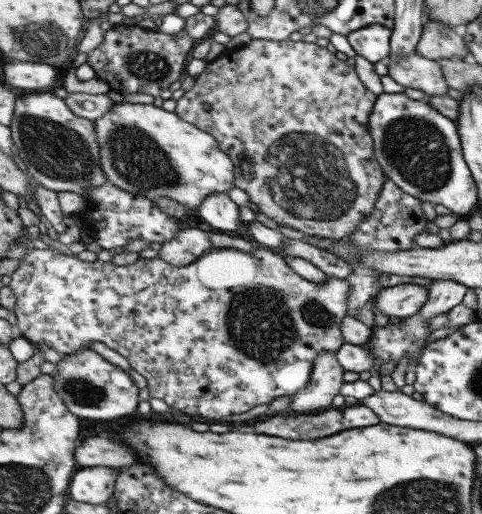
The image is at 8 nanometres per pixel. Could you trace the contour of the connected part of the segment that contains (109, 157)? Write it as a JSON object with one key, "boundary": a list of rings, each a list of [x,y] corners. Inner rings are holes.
{"boundary":[[[121,101],[113,104],[107,113],[94,119],[93,124],[100,168],[106,181],[119,189],[143,196],[149,201],[168,197],[187,209],[197,209],[207,194],[226,193],[234,186],[233,164],[227,154],[218,148],[214,137],[179,119],[175,112],[165,111],[153,104]]]}

